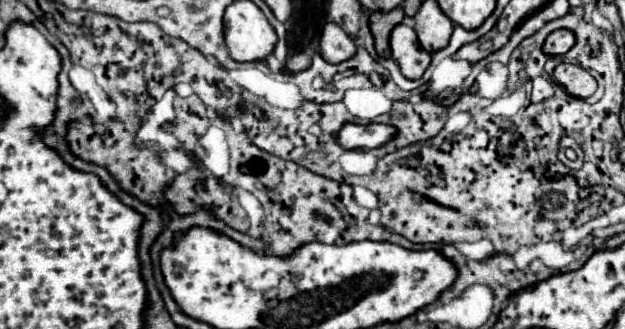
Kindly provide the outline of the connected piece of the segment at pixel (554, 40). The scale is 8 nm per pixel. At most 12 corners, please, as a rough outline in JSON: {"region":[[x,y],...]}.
{"region":[[559,29],[547,37],[549,55],[565,55],[575,45],[575,33]]}

